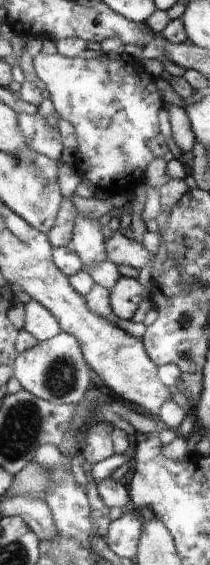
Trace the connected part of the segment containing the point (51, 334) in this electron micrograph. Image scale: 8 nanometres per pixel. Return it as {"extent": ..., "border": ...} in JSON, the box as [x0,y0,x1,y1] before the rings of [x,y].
{"extent":[25,300,62,342],"border":[[[35,300],[26,303],[25,331],[28,331],[38,342],[49,341],[62,333],[56,317]]]}

